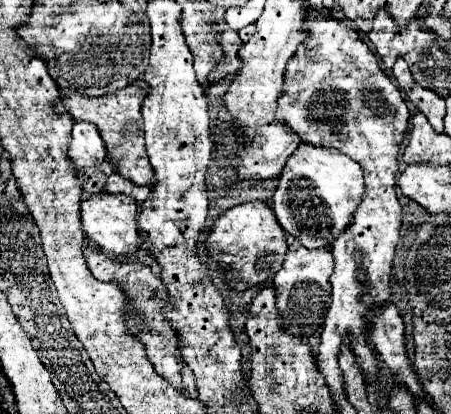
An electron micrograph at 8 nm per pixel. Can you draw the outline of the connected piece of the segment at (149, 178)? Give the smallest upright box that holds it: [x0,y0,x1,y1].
[54,84,154,184]

